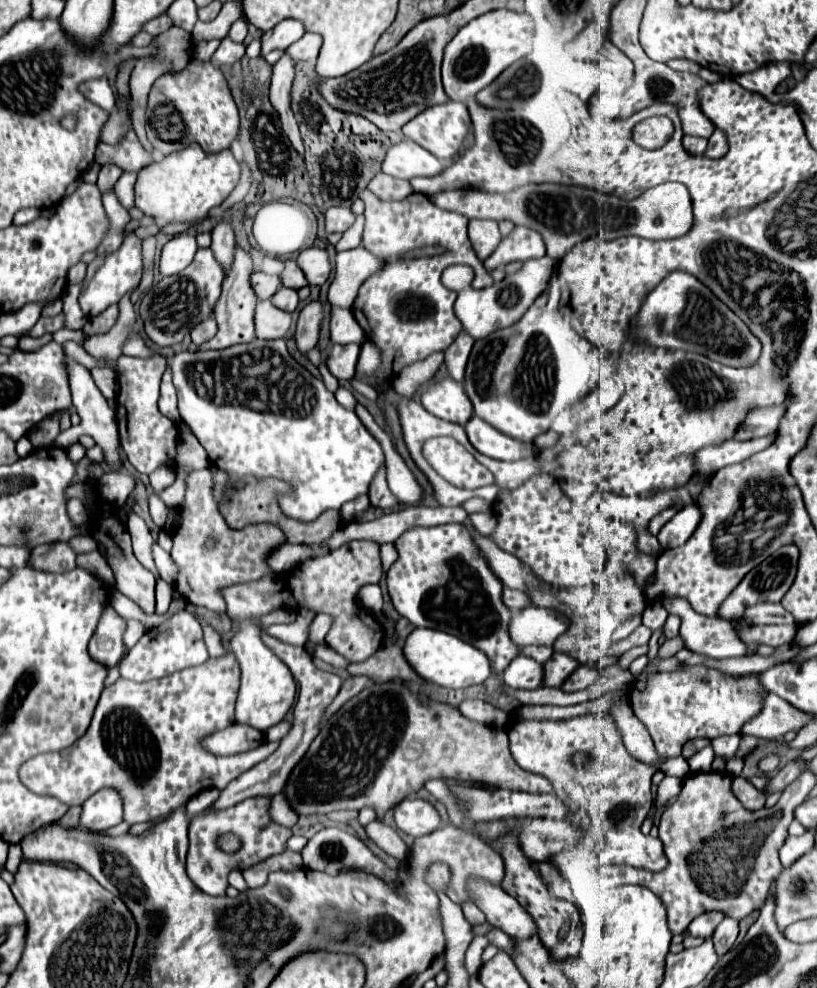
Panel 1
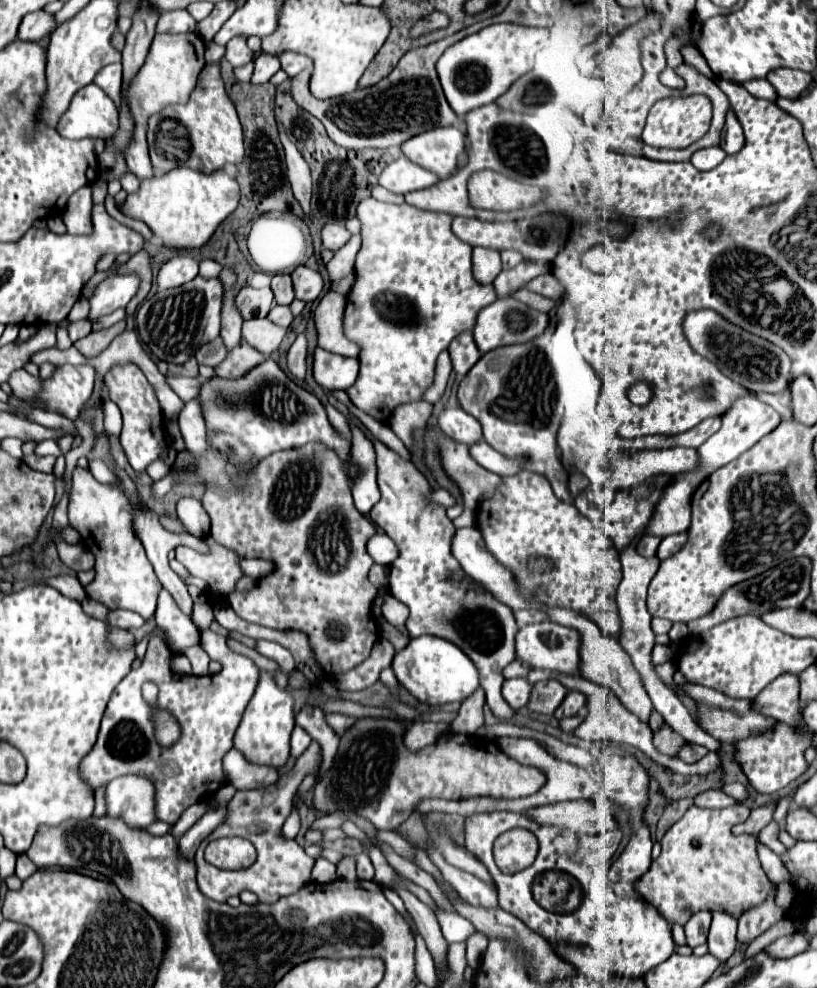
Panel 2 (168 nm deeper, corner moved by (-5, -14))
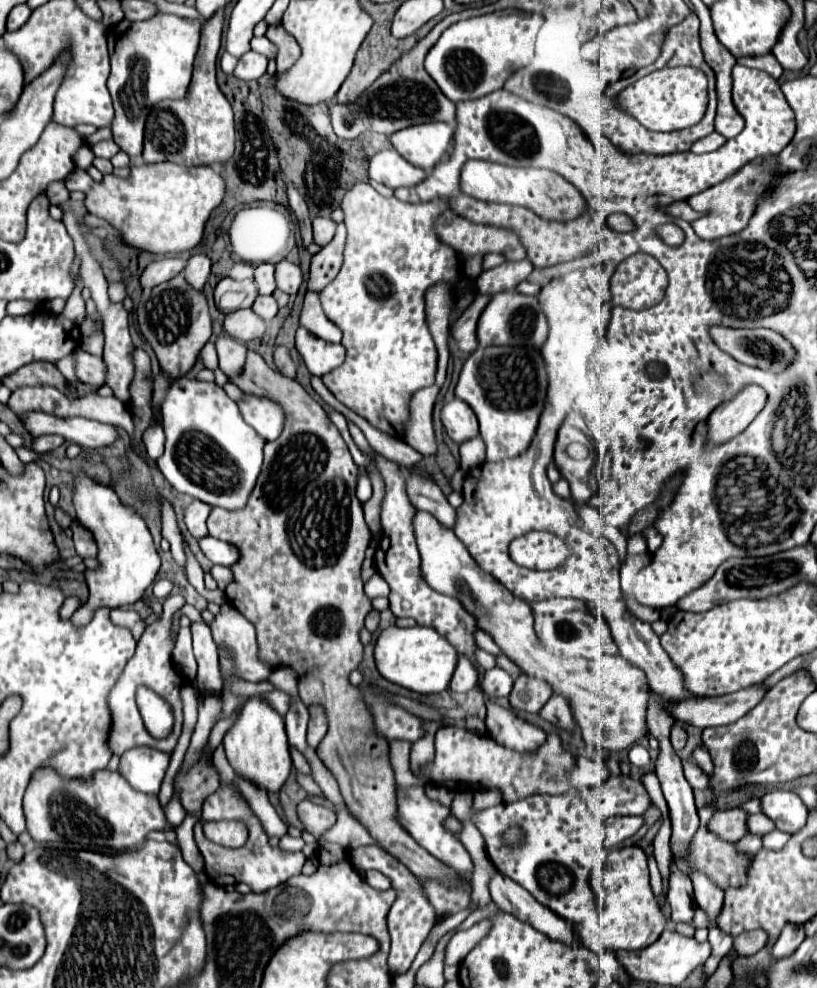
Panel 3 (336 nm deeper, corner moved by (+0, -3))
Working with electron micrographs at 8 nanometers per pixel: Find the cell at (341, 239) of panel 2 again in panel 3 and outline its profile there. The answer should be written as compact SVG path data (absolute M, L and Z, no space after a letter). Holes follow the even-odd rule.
M314 218L314 242L320 246L326 246L336 232L336 222L332 218Z

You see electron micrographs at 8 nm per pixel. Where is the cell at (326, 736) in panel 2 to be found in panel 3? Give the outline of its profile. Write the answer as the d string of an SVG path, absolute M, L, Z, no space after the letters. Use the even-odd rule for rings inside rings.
M280 690L264 694L262 698L270 700L270 704L274 704L274 708L276 708L276 712L280 712L280 716L286 716L286 712L288 712L288 708L292 704L292 696L288 696L286 692L280 692Z

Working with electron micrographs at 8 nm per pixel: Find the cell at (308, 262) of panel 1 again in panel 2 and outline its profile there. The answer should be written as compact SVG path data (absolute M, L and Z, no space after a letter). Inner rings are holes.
M305 265L297 267L291 273L293 279L293 291L295 291L295 299L301 299L305 303L315 301L319 297L319 293L323 291L323 279L315 269L309 269Z

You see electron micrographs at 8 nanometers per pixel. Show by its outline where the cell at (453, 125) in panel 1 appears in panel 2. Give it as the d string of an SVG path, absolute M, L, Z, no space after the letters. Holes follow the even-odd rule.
M437 127L421 135L411 137L401 145L401 151L407 159L423 169L433 171L439 179L447 179L455 167L457 157L465 149L465 133L457 127Z

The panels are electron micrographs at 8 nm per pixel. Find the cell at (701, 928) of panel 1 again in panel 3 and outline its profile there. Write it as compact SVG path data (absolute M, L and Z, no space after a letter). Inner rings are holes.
M670 866L670 890L668 890L668 904L672 908L672 922L686 922L692 924L694 922L694 892L692 892L692 884L690 878L678 874L674 870L674 866Z

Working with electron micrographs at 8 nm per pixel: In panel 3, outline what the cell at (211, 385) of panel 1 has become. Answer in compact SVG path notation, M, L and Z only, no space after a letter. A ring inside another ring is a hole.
M242 394L238 400L238 408L242 418L264 438L276 440L284 428L284 410L282 406L266 396Z

